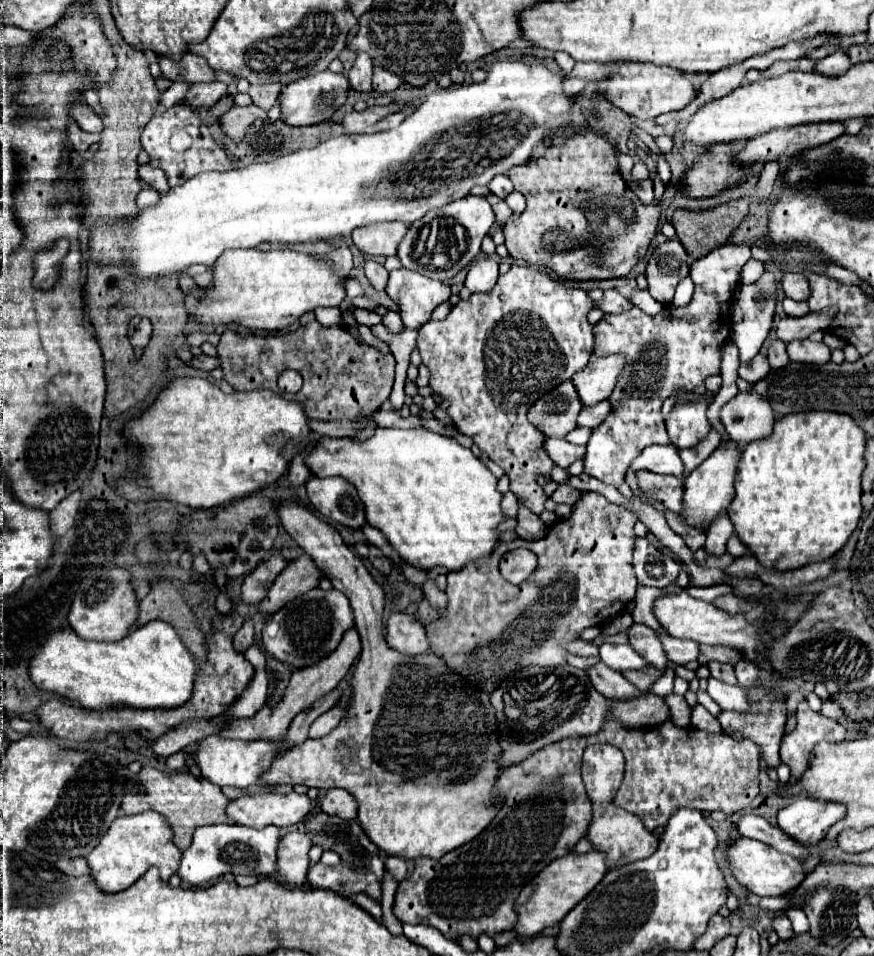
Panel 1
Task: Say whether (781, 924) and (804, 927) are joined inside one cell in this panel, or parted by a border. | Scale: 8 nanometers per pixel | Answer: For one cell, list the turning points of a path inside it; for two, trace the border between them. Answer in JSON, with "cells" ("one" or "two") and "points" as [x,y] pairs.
{"cells":"two","points":[[786,911],[788,918],[790,918],[790,921],[792,922],[793,930],[794,932],[796,932],[797,935]]}

